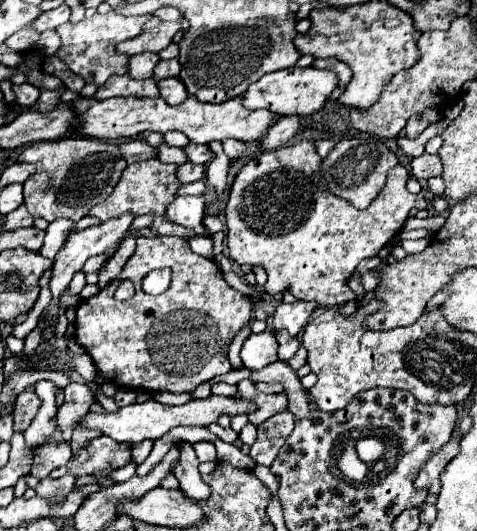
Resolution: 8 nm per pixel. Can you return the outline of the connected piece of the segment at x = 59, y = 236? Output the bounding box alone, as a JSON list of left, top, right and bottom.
[40,216,98,258]

